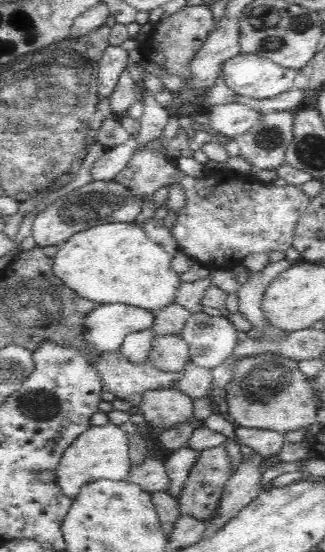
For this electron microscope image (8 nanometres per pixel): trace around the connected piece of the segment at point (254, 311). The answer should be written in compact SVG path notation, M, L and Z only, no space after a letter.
M285 258L277 262L270 260L261 271L252 273L248 281L240 286L236 292L239 299L239 311L251 323L252 328L259 328L267 333L270 327L269 321L265 319L261 310L264 292L282 271L290 269L295 264L292 260Z

